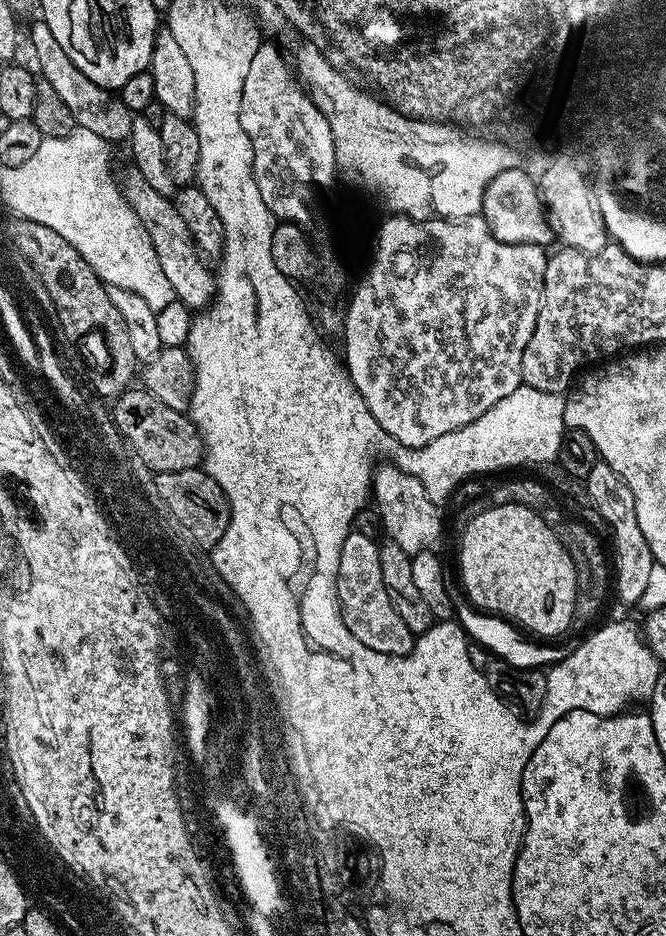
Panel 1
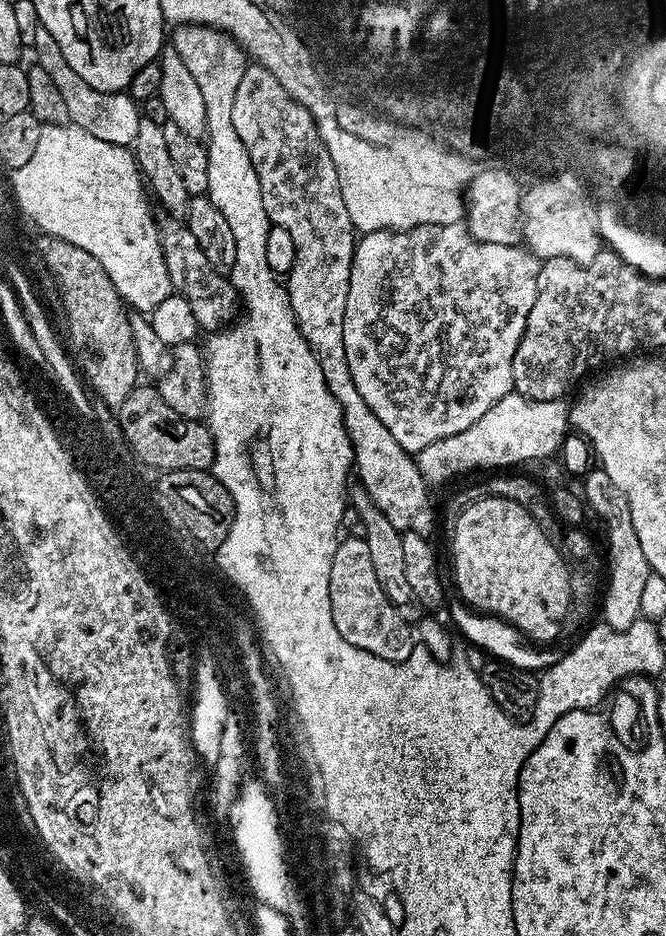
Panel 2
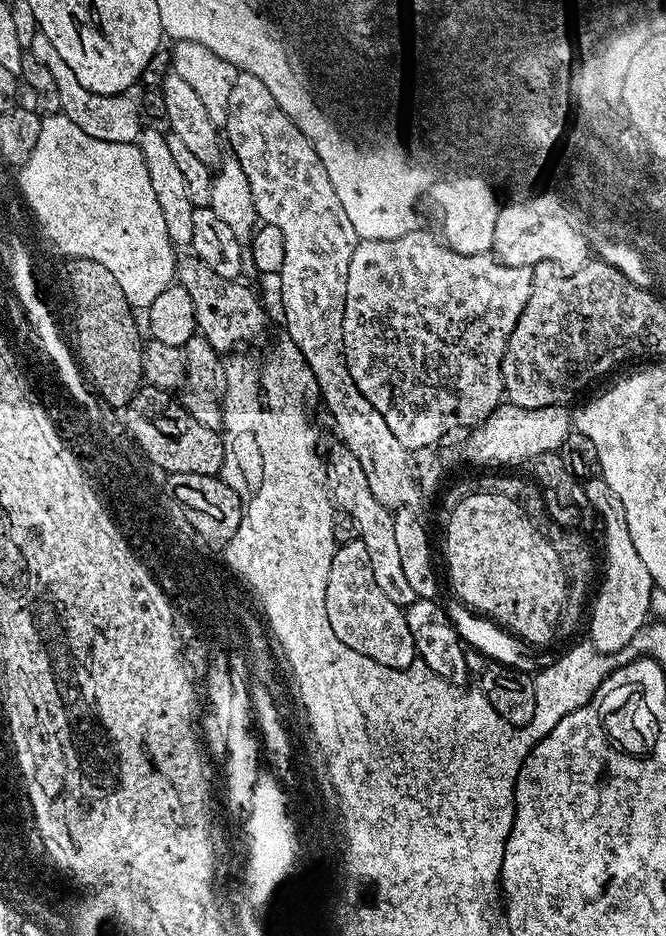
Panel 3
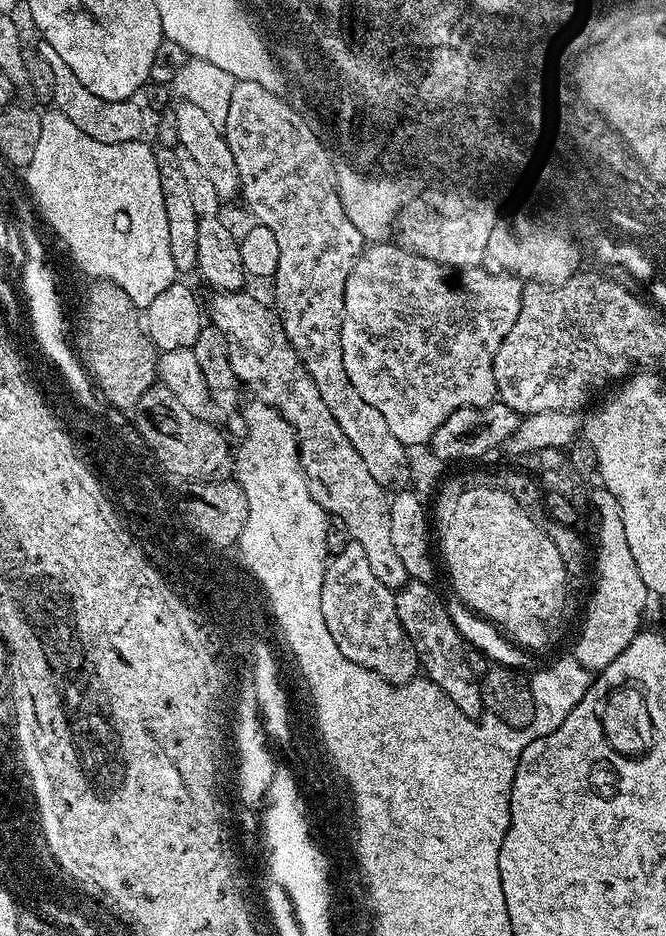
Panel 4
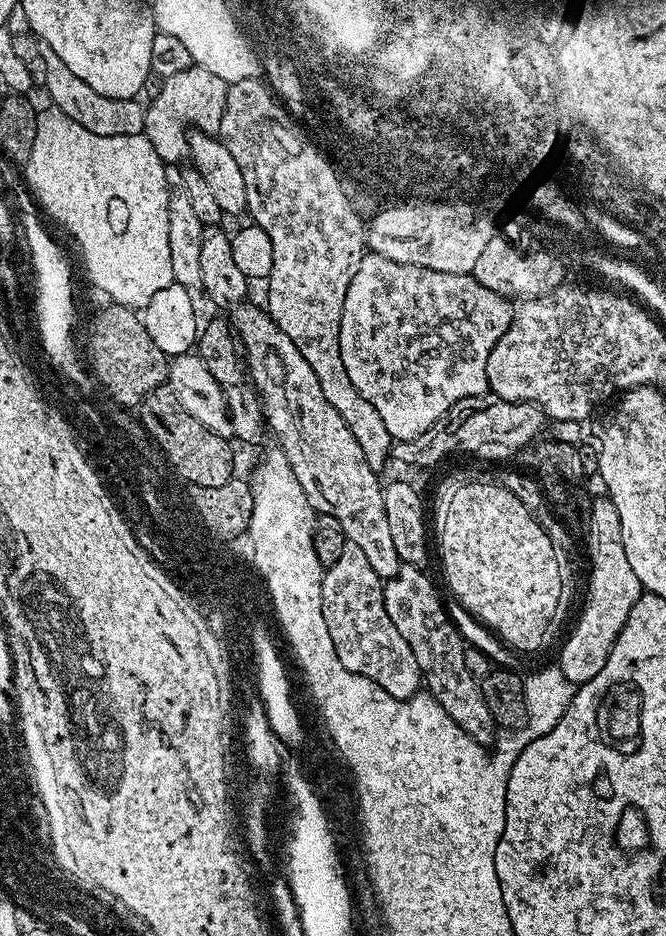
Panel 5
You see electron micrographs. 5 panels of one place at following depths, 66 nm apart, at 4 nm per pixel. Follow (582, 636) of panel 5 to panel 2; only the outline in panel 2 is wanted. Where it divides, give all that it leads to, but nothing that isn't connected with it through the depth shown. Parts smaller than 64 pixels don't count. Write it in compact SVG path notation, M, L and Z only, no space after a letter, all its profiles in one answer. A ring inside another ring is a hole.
M593 467L592 471L582 480L582 496L586 501L587 507L592 508L604 519L604 524L608 527L608 556L606 552L606 587L602 592L602 608L604 604L603 623L616 632L624 632L626 626L630 626L635 620L641 619L640 605L642 590L645 589L646 580L650 573L646 554L642 554L642 546L638 542L638 534L634 534L634 518L630 518L630 506L626 494L614 486L614 481L610 474L606 474L603 467Z

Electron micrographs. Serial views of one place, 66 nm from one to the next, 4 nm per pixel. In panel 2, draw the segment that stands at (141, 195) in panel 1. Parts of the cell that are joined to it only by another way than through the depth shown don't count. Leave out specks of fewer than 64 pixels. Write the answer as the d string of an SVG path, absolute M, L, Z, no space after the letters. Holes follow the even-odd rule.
M164 214L159 217L158 227L170 282L173 289L190 302L197 329L204 331L205 328L205 333L211 334L233 323L238 312L238 293L231 279L225 273L213 270L206 254L202 254L202 246L198 246L198 238L190 234L187 223L171 214Z

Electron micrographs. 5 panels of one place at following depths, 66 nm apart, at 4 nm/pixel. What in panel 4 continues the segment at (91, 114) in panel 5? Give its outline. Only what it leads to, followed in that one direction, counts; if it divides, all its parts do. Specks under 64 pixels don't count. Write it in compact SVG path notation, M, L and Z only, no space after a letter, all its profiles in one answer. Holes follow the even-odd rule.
M41 39L38 47L42 58L46 58L46 63L50 65L50 70L54 74L54 90L51 99L56 100L55 107L64 112L66 118L70 118L70 122L74 122L74 126L78 126L78 130L82 130L82 134L90 134L90 138L107 144L139 140L145 135L143 132L146 112L135 99L107 100L98 98L98 94L90 94L90 90L86 90L86 86L82 86L82 82L78 82L74 70L70 70L70 66L66 66L66 62L62 62L58 50L54 50L54 46L50 46L50 42Z

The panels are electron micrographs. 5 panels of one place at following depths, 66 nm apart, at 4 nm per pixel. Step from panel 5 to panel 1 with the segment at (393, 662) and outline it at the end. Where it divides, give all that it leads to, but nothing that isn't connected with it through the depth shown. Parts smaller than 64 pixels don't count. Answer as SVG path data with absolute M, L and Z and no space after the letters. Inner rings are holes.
M354 530L349 532L346 542L342 542L335 586L340 613L346 622L346 630L350 630L362 646L370 646L370 650L382 654L405 656L416 644L416 636L408 629L406 622L398 618L398 610L394 610L394 602L390 602L390 594L386 594L378 562L379 553L380 547L373 537Z

